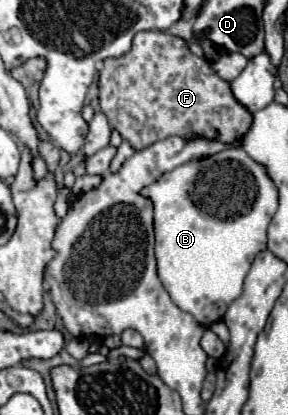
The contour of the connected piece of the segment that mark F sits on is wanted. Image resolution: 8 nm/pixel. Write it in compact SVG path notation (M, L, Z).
M139 31L133 37L129 53L103 61L99 75L99 101L101 111L109 119L109 125L117 129L121 137L137 151L171 135L207 139L219 135L219 141L231 143L241 139L251 127L251 113L235 99L229 83L209 67L207 59L193 55L185 39L165 31Z

